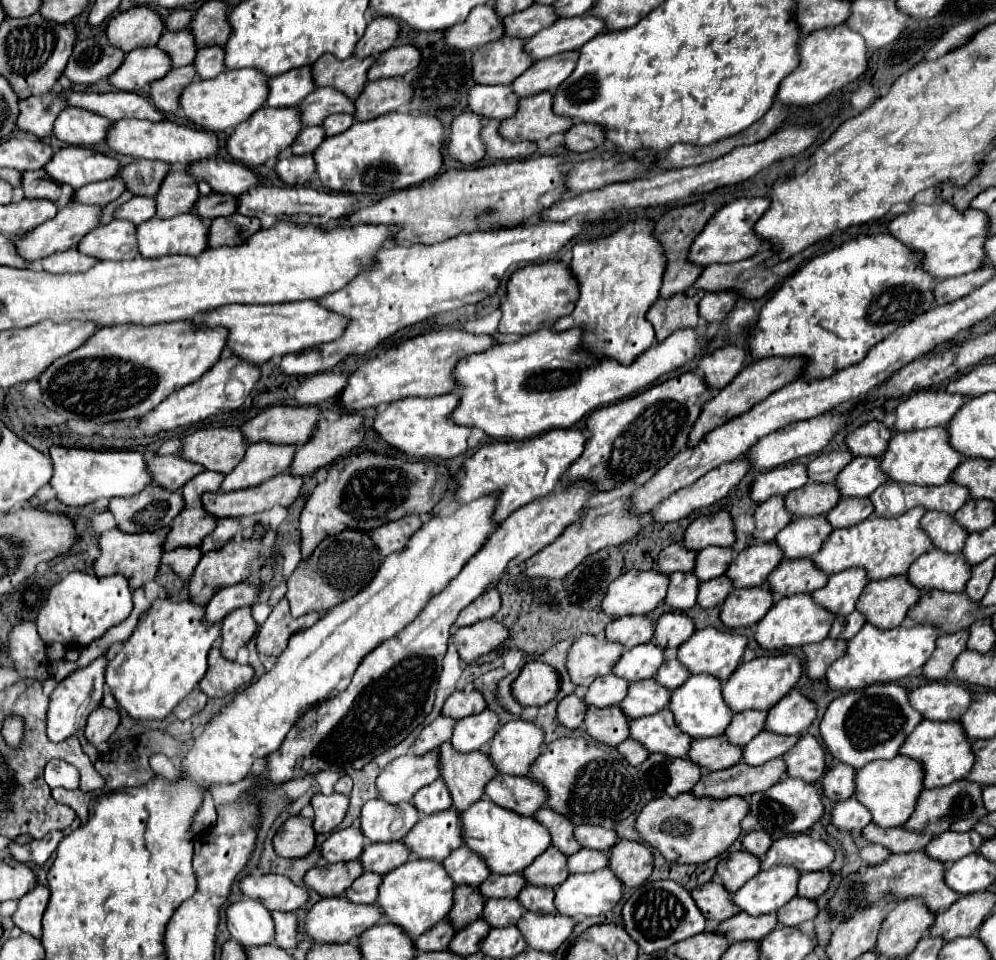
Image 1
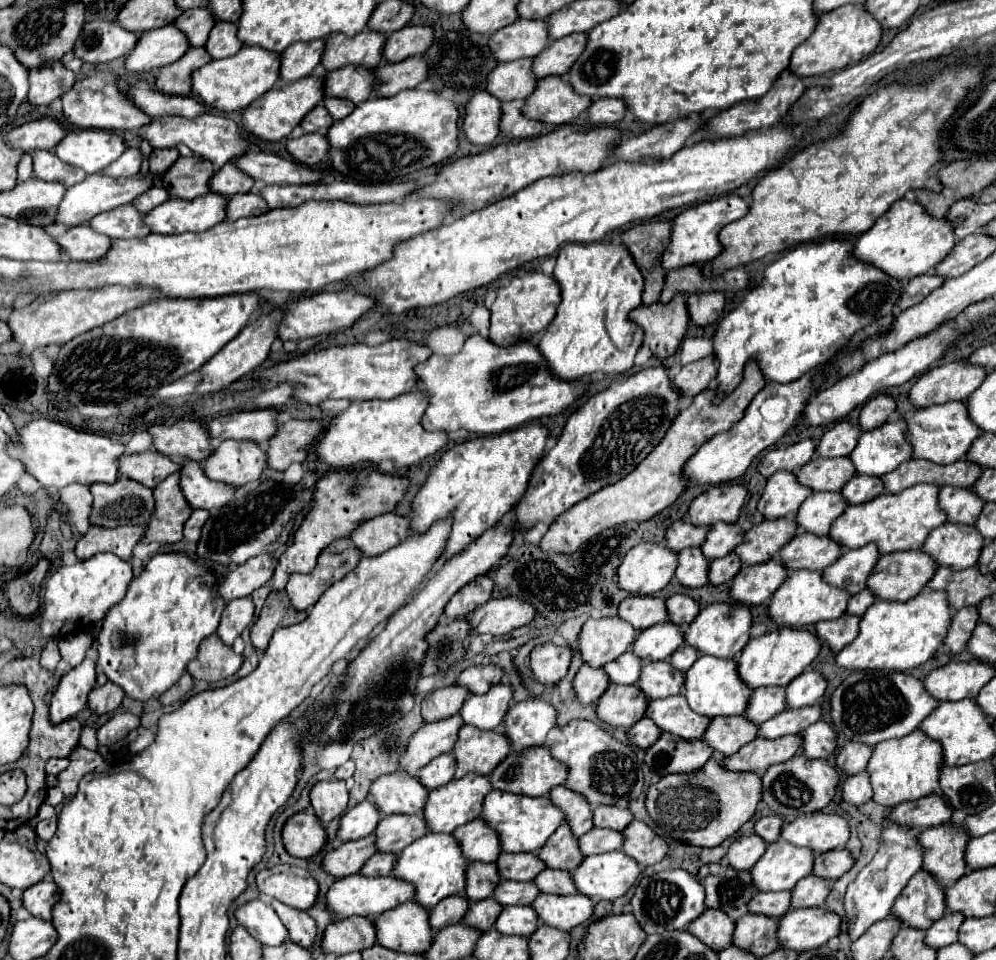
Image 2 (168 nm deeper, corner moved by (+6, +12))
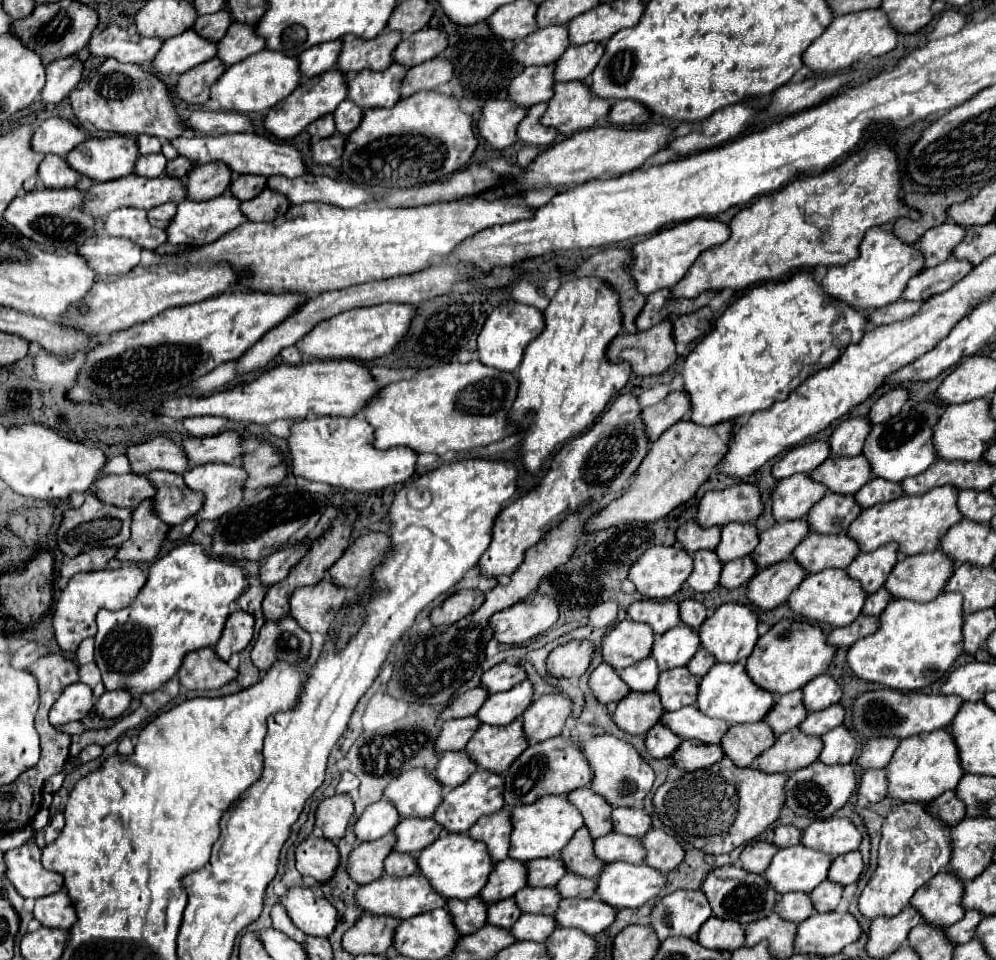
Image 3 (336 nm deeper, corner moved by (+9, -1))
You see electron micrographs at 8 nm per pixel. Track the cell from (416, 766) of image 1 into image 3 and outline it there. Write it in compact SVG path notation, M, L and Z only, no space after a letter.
M476 716L460 718L460 720L446 720L442 722L442 732L436 740L436 750L440 754L450 750L464 750L466 742L474 736L482 722Z

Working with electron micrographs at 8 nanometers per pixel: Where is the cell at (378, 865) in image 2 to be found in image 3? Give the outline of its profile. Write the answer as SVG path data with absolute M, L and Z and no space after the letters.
M392 852L384 864L386 864L384 874L388 874L388 876L410 876L410 874L418 872L416 858L406 852Z

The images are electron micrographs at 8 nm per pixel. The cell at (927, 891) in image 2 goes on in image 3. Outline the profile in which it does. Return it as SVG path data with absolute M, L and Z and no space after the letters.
M942 872L938 878L926 882L910 904L920 910L926 922L946 928L964 918L966 910L962 906L962 894L964 882L954 872Z

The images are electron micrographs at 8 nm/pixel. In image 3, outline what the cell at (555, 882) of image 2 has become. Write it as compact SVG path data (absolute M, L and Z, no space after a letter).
M568 872L556 886L564 898L594 898L596 896L596 880L584 878L574 872Z

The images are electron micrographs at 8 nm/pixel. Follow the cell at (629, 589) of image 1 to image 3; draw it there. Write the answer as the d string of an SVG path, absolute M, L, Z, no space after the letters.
M652 546L630 568L628 578L642 596L662 600L682 588L692 568L694 560L682 546Z

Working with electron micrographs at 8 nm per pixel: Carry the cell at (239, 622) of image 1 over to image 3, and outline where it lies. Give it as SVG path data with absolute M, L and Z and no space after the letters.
M236 610L228 616L222 638L218 640L214 650L222 660L228 660L230 654L244 650L250 644L252 634L254 634L254 616L244 610Z

